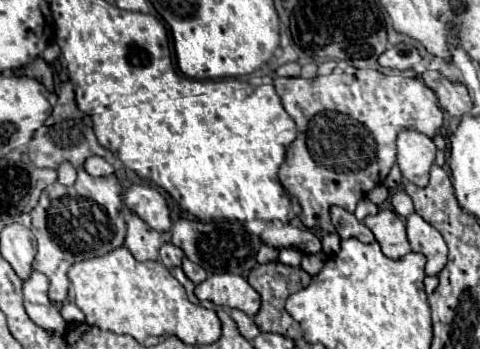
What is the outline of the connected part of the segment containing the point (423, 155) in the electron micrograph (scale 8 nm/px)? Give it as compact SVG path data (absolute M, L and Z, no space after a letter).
M401 131L397 137L397 165L401 175L415 183L417 187L425 187L429 181L429 169L435 163L435 143L417 131Z

